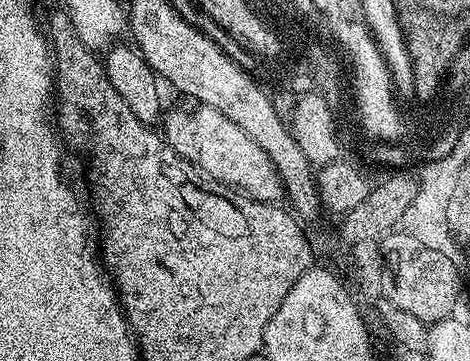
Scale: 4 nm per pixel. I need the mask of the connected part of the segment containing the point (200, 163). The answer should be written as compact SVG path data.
M203 104L192 108L175 109L164 116L163 133L173 151L203 174L246 193L251 199L278 202L284 194L284 187L276 167L261 145L217 109Z

